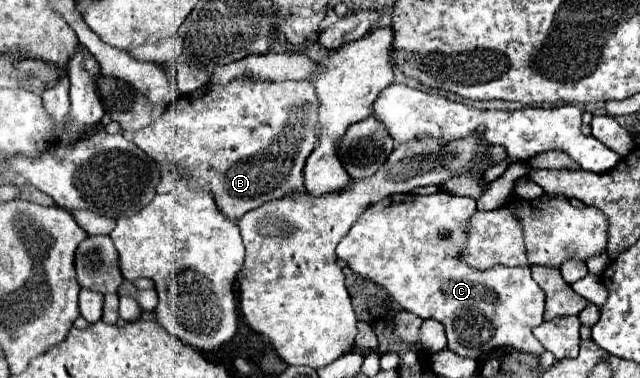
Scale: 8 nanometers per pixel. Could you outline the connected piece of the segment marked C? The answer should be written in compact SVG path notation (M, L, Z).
M453 194L401 196L401 200L387 198L361 214L361 218L347 232L347 236L337 244L337 256L345 260L355 274L361 274L363 278L369 278L375 284L383 286L403 310L409 310L421 318L433 318L441 322L449 340L447 348L457 356L479 360L481 356L487 356L493 350L501 348L541 356L545 348L533 336L533 328L543 322L545 292L531 278L531 268L495 266L491 270L479 272L455 258L459 246L463 246L465 220L475 210L475 200Z

